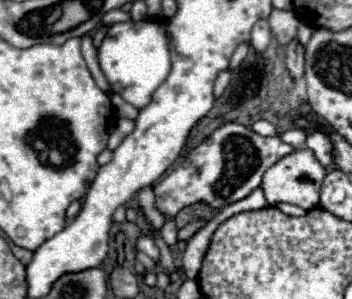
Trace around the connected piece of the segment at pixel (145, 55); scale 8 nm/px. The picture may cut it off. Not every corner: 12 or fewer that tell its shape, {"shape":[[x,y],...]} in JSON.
{"shape":[[168,22],[112,24],[98,62],[142,110],[170,74]]}

